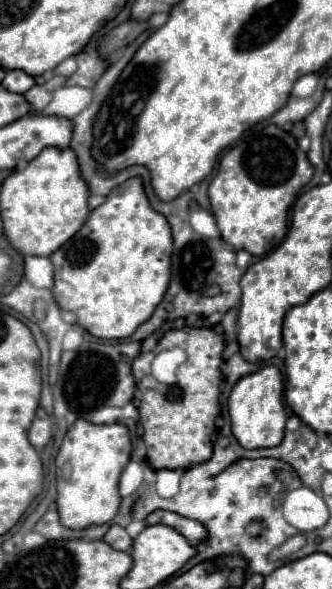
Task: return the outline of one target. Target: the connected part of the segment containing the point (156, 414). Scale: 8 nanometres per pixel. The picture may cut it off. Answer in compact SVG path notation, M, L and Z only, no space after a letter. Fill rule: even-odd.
M172 329L168 331L152 353L142 353L132 363L134 379L142 391L140 403L140 423L144 427L144 443L148 447L146 459L154 469L188 469L192 465L204 463L212 457L212 433L214 419L220 411L220 365L222 365L224 339L214 329ZM182 347L188 355L186 363L178 369L178 383L164 385L158 383L150 371L148 363L156 353L164 349Z

